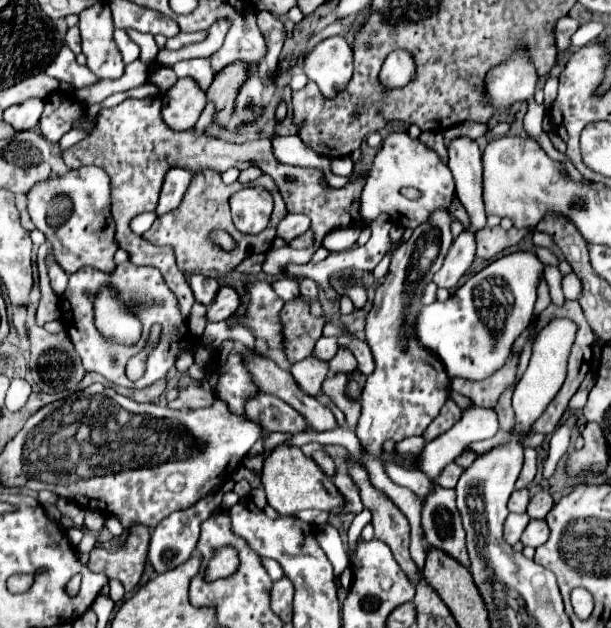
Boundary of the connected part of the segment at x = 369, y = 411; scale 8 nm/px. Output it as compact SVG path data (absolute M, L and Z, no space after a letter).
M434 214L430 222L418 226L410 240L402 242L392 252L390 272L382 286L378 286L378 296L370 308L370 316L366 316L366 342L374 356L374 372L366 378L360 404L362 416L358 420L356 436L360 438L366 456L360 460L366 464L372 485L382 490L400 512L410 522L410 554L418 568L424 566L426 560L426 542L421 524L420 498L406 487L399 486L388 478L383 465L382 444L386 440L404 440L413 436L420 436L428 422L432 422L444 402L450 396L450 378L442 362L426 350L418 336L416 336L416 318L422 310L422 294L424 288L432 282L432 276L440 270L448 248L452 244L450 234L450 218L448 214Z

